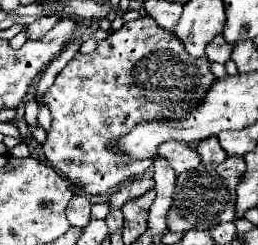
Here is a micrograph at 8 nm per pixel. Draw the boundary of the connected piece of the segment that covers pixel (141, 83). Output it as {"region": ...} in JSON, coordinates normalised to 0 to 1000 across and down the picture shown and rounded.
{"region":[[[585,65],[484,90],[469,122],[376,171],[376,196],[360,212],[291,220],[291,237],[221,302],[205,351],[167,384],[167,408],[205,473],[198,522],[182,531],[182,571],[167,580],[174,645],[198,661],[205,686],[221,686],[244,718],[260,718],[283,751],[314,759],[353,800],[422,792],[484,735],[562,710],[593,653],[500,661],[484,629],[430,620],[415,604],[415,580],[438,563],[469,563],[508,531],[508,514],[539,498],[640,490],[671,465],[717,465],[771,433],[818,335],[833,327],[810,261],[818,253],[802,237],[748,245],[717,212],[709,180],[655,122],[616,114],[601,82],[585,82]]]}

